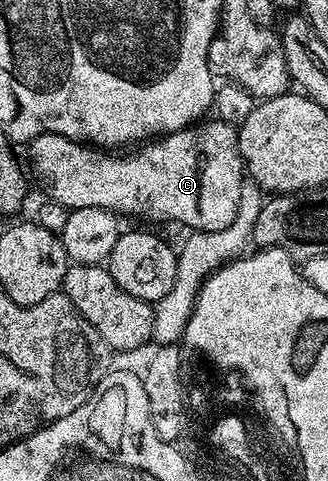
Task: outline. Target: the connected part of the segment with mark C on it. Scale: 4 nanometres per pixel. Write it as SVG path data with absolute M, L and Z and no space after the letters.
M203 120L201 123L151 140L139 148L142 149L139 153L130 153L127 157L109 157L106 154L109 152L101 148L51 133L31 139L28 149L28 169L32 174L33 184L35 181L42 188L41 196L45 200L60 203L65 209L104 207L123 218L147 217L150 221L183 221L188 227L187 230L200 233L215 233L228 227L228 223L236 219L236 207L240 204L240 187L244 180L244 166L238 146L238 130L226 121Z

